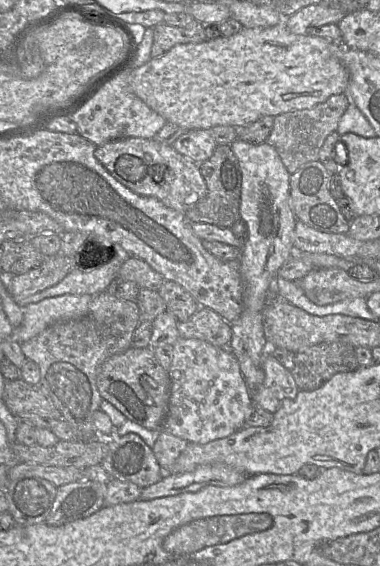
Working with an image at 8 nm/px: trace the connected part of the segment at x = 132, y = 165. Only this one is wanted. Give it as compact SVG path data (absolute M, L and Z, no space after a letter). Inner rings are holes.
M128 137L113 140L96 146L95 157L115 179L133 192L156 198L184 215L188 207L207 194L199 164L178 153L173 146L155 139Z

